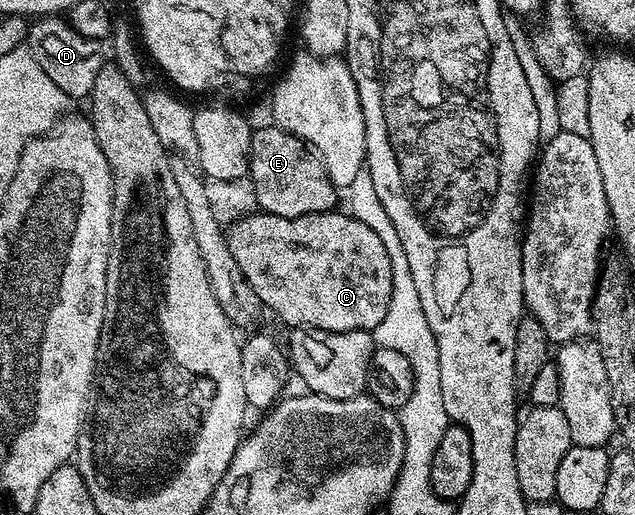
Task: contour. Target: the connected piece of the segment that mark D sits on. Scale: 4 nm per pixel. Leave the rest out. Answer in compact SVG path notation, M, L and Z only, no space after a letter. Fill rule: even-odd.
M42 16L31 21L26 47L33 58L46 70L50 82L58 86L69 98L76 96L91 97L94 78L98 78L98 70L102 70L106 57L96 52L97 41L89 40L75 31L67 19L59 16Z

